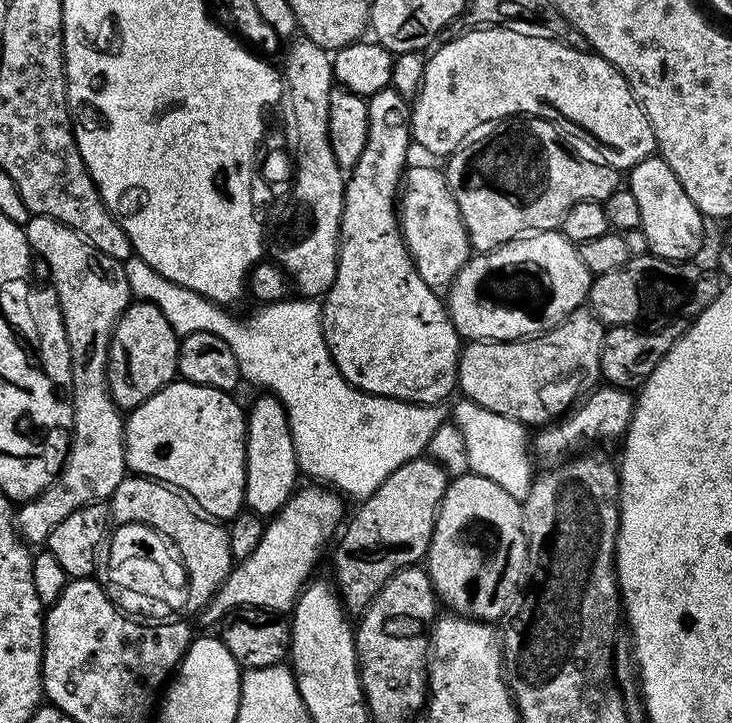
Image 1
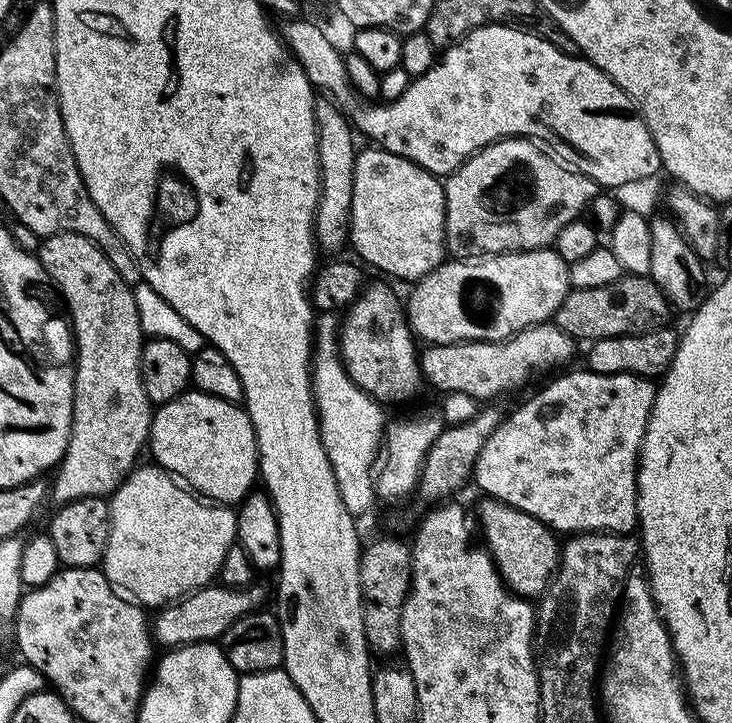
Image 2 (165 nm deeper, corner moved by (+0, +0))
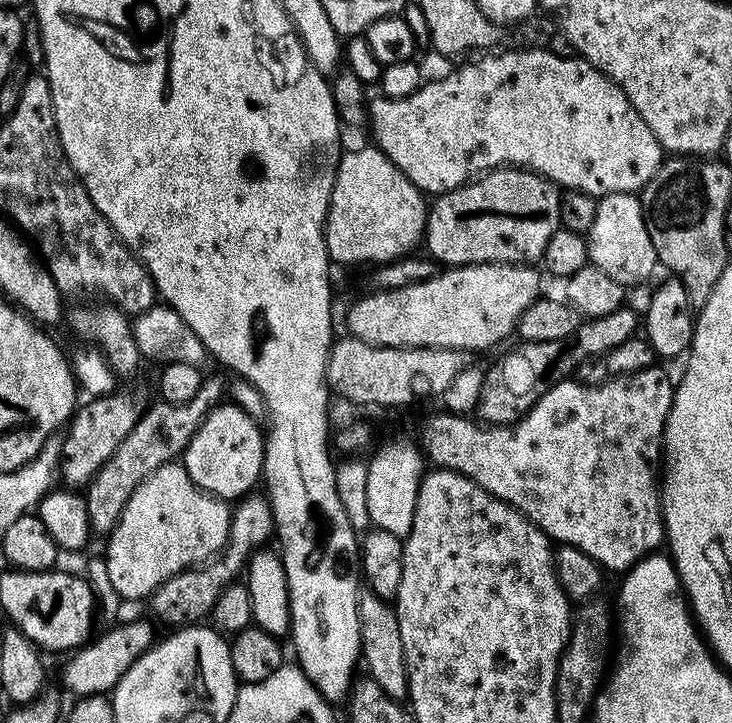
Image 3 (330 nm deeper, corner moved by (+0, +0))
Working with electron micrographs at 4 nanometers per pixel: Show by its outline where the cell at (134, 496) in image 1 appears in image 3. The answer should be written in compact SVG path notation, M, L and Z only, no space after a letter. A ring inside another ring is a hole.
M183 463L163 464L126 502L122 518L116 523L116 529L107 537L108 553L103 557L106 570L110 574L110 586L117 596L128 600L140 600L151 597L160 585L170 577L188 568L199 566L215 557L228 543L228 531L232 525L232 512L225 501L201 490L192 481Z

